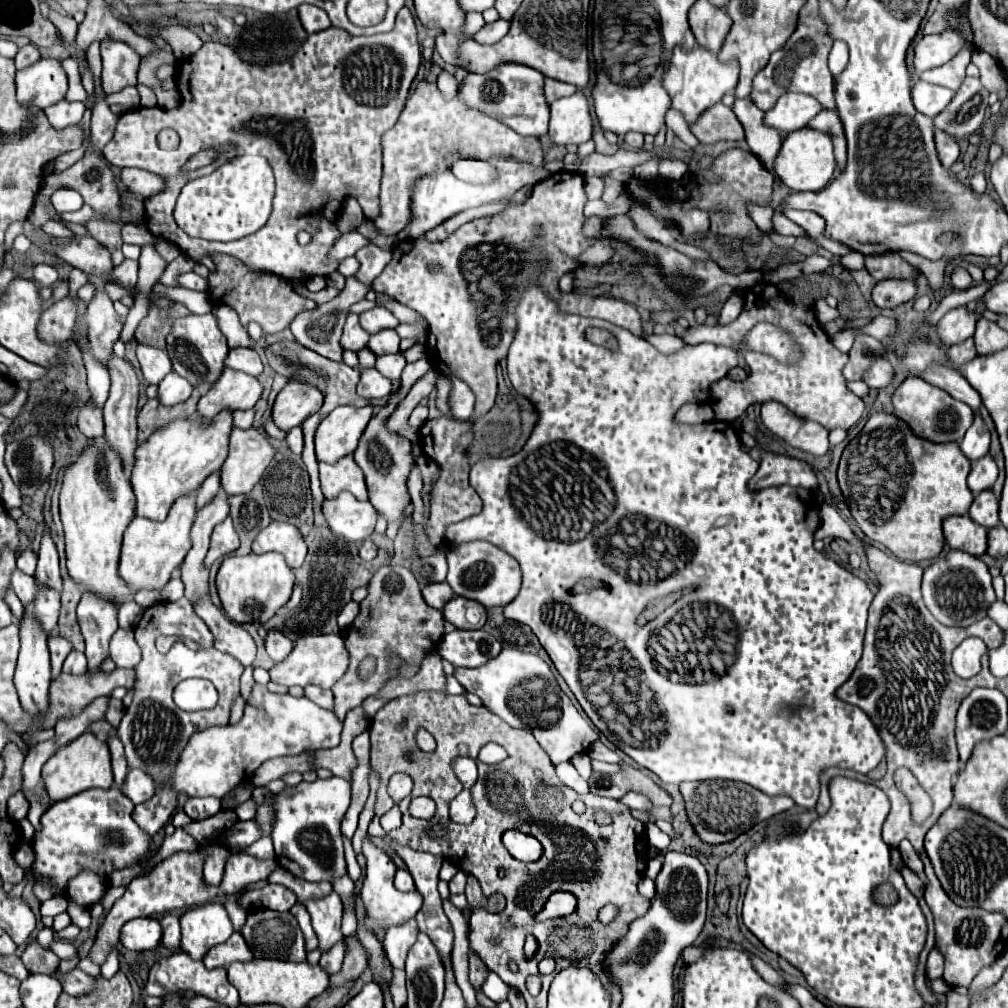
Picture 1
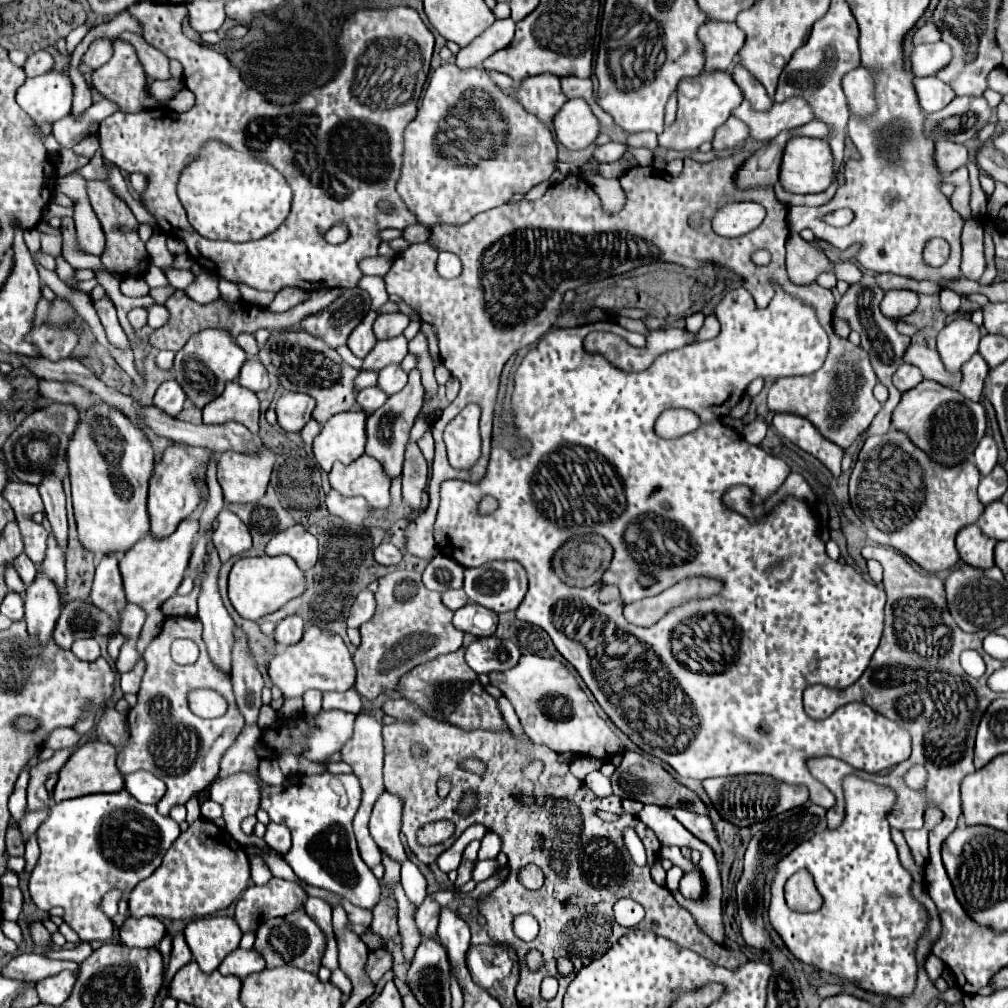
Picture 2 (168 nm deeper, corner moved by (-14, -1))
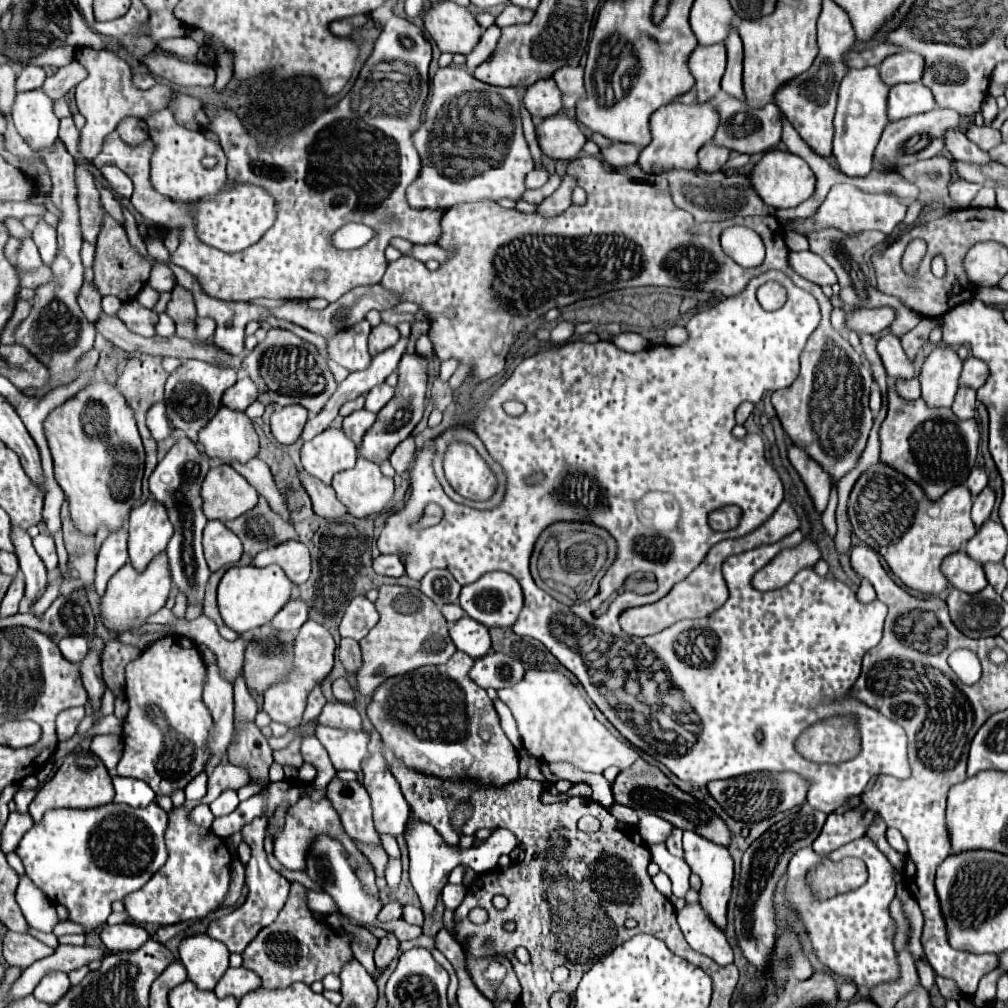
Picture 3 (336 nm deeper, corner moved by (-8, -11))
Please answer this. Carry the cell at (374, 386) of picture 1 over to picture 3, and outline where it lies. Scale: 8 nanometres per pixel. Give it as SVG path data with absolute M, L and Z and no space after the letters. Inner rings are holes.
M360 409L360 411L354 411L354 413L350 413L348 417L344 417L344 425L342 425L342 427L344 427L346 435L348 435L356 445L360 445L364 433L372 427L374 421L376 421L376 413L370 413L370 411L366 411L366 409Z

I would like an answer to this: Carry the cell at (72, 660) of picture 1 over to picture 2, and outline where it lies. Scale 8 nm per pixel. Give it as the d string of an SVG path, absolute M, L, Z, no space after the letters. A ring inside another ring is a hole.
M76 639L76 643L72 643L72 653L76 653L78 659L84 661L94 661L100 657L100 647L94 639Z

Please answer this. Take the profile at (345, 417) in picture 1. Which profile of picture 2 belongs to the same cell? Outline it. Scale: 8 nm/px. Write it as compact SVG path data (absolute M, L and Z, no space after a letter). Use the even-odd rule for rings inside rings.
M342 411L328 419L312 443L312 453L318 465L328 473L336 461L344 465L356 461L364 453L364 427L364 411Z

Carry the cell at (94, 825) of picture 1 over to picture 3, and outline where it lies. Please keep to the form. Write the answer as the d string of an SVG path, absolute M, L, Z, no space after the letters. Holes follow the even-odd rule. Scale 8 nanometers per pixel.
M156 801L150 803L146 809L134 809L134 807L130 807L130 805L118 805L118 803L108 803L108 805L102 805L102 807L94 807L94 809L54 809L54 811L46 811L44 817L42 817L42 821L36 823L36 825L22 837L22 841L20 841L20 845L18 845L18 855L20 855L20 859L22 859L22 863L24 863L26 875L32 879L32 883L34 883L50 901L54 901L56 905L64 905L64 907L68 909L68 913L70 913L68 921L82 925L82 927L84 927L84 935L88 937L88 935L96 933L96 931L106 923L108 915L112 913L110 907L112 907L114 901L122 901L128 893L134 893L134 891L138 891L140 887L144 887L144 885L150 881L150 877L166 863L166 859L168 859L168 849L166 849L166 843L164 843L166 825L168 825L168 815L166 815L166 811L162 811L162 809L158 807Z

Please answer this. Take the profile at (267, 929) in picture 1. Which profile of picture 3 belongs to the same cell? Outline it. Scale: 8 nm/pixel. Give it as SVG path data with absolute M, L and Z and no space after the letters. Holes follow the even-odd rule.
M292 883L290 897L278 919L256 935L242 957L244 967L260 975L262 987L276 989L288 987L296 981L312 985L314 981L322 981L322 977L328 973L338 975L342 965L352 959L352 951L348 935L340 937L324 921L312 919L312 913L306 907L306 887L300 883Z

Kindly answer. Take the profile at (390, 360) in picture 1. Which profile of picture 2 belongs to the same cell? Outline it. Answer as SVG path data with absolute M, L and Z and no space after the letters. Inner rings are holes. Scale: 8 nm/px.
M388 365L384 367L384 371L378 373L378 387L386 393L386 395L394 395L398 393L408 381L408 375L400 369L400 365Z

